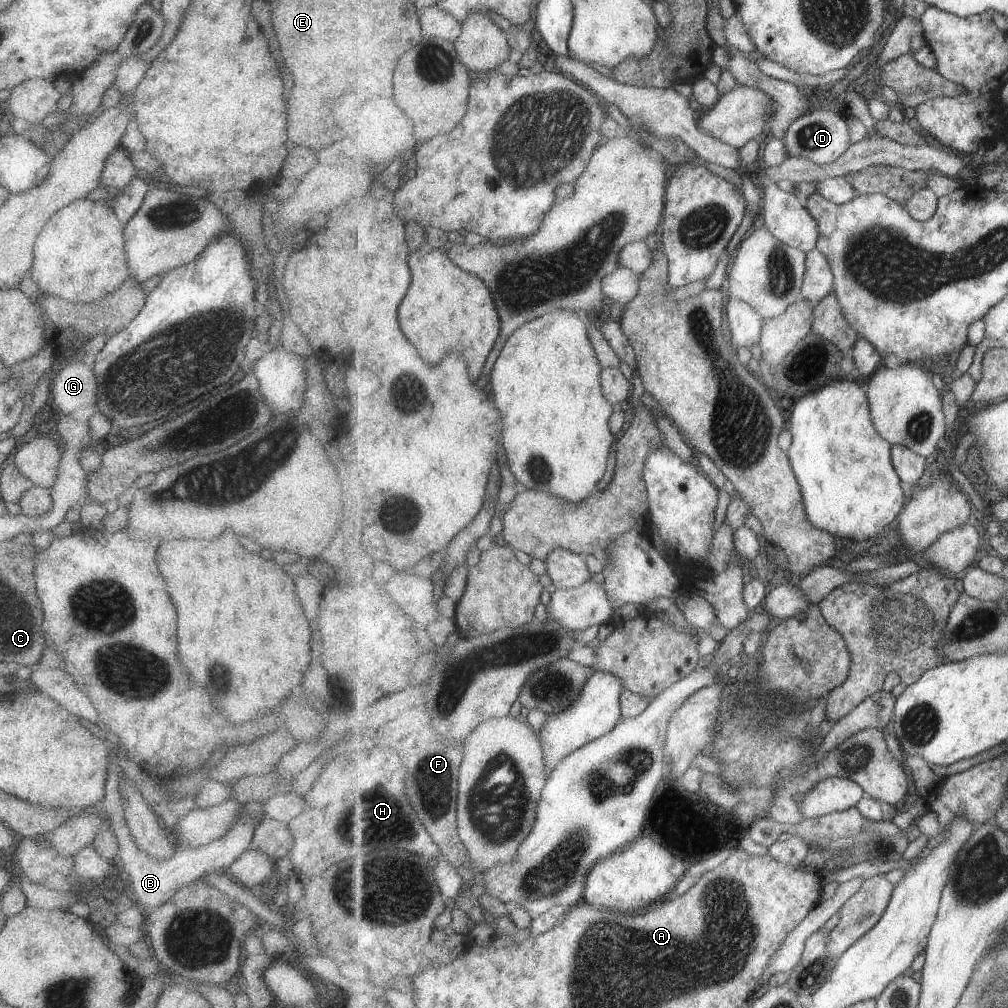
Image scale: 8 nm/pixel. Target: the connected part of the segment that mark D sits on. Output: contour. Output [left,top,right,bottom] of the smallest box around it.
[783,108,852,165]

